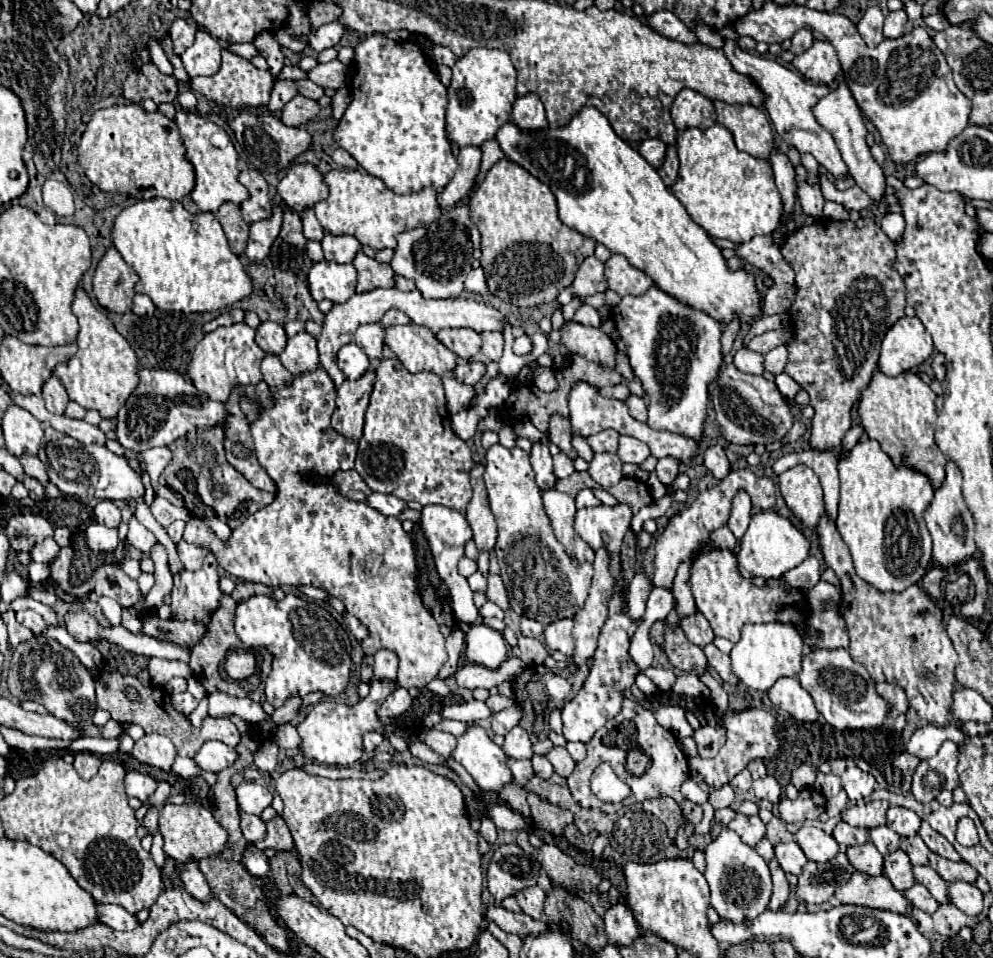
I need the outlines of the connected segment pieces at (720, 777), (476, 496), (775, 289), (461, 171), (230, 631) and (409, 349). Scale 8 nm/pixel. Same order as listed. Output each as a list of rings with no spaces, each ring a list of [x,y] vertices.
[[[743,710],[743,712],[725,712],[723,716],[725,728],[727,728],[727,742],[719,750],[715,758],[703,759],[699,755],[689,759],[689,767],[696,770],[703,776],[705,784],[711,788],[721,788],[733,780],[741,770],[747,768],[751,760],[773,760],[777,752],[781,750],[781,740],[779,740],[779,728],[777,720],[765,712],[765,710]]]
[[[477,464],[471,470],[471,486],[473,486],[473,498],[467,506],[467,522],[473,530],[473,540],[477,544],[479,552],[491,552],[497,542],[497,524],[489,510],[489,498],[483,484],[483,466]]]
[[[757,236],[745,244],[737,246],[739,258],[743,258],[753,268],[765,270],[773,278],[773,286],[769,288],[769,304],[763,306],[767,316],[787,312],[795,302],[795,272],[789,262],[781,256],[779,246],[773,246],[771,236]]]
[[[465,146],[465,150],[459,150],[457,156],[457,172],[449,186],[445,186],[437,194],[437,204],[441,210],[453,208],[459,200],[467,198],[477,184],[477,174],[481,166],[481,148],[477,146]]]
[[[223,596],[223,600],[221,600],[221,608],[213,614],[213,618],[211,618],[211,622],[209,622],[209,626],[207,626],[207,632],[205,632],[205,636],[201,638],[201,642],[197,644],[197,646],[193,646],[193,650],[191,650],[191,668],[193,668],[193,674],[195,674],[195,678],[203,684],[203,688],[211,694],[211,692],[215,692],[215,690],[221,690],[221,692],[227,692],[227,694],[233,694],[233,696],[249,696],[251,700],[255,700],[255,702],[265,702],[265,696],[263,696],[263,686],[259,686],[255,692],[243,692],[239,686],[237,686],[237,682],[233,682],[233,680],[227,680],[227,678],[223,678],[221,674],[219,674],[219,664],[221,664],[221,660],[227,656],[227,652],[231,650],[231,648],[239,648],[239,644],[241,644],[241,640],[237,638],[237,634],[235,634],[235,608],[237,608],[237,602],[231,598],[231,596]]]
[[[389,326],[385,328],[385,344],[411,374],[425,370],[443,376],[457,366],[457,356],[445,348],[431,330],[425,330],[425,326]]]

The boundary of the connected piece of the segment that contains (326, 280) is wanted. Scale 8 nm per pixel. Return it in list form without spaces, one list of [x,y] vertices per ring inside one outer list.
[[[317,262],[309,272],[309,292],[319,300],[331,300],[333,304],[343,304],[355,294],[357,272],[353,264]]]

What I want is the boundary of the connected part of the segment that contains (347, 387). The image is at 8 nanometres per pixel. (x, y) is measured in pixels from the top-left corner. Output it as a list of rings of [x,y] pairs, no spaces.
[[[373,370],[365,372],[359,380],[345,380],[337,388],[335,412],[331,416],[331,428],[337,434],[359,442],[361,426],[365,422],[365,406],[369,406],[369,390],[373,390]]]

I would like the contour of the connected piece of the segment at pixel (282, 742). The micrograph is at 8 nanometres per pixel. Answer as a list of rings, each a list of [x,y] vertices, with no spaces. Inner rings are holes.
[[[283,724],[277,728],[275,742],[281,748],[299,748],[301,746],[301,736],[293,724]]]

